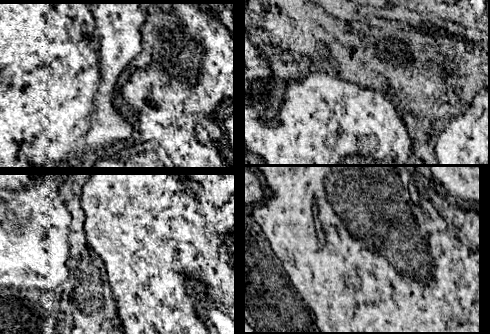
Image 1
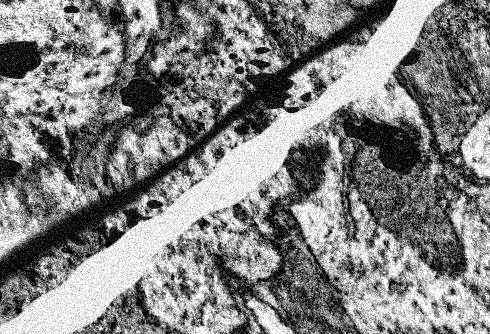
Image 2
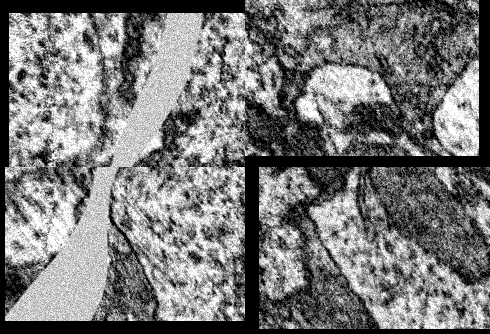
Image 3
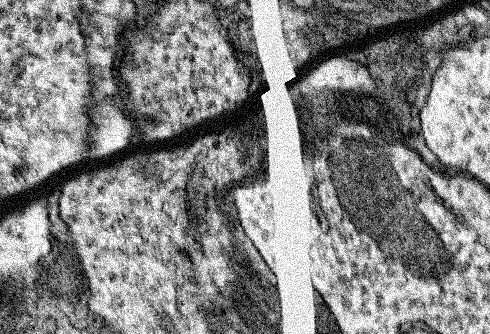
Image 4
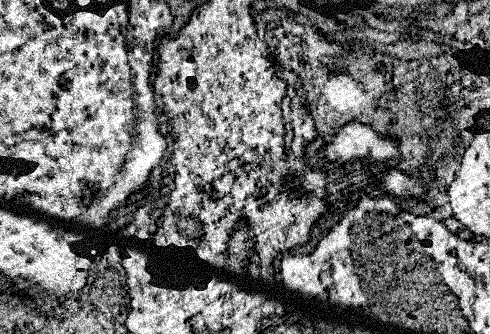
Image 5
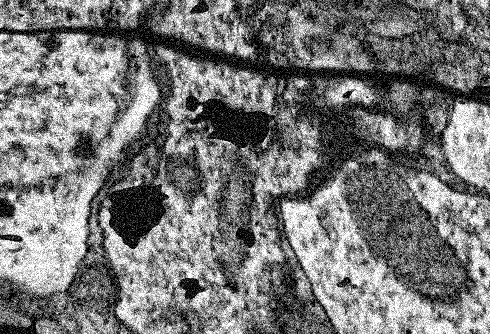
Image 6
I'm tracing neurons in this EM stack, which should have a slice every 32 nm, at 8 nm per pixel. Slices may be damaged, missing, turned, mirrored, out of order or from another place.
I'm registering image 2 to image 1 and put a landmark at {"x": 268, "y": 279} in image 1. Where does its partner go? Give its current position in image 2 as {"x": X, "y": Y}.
{"x": 296, "y": 264}

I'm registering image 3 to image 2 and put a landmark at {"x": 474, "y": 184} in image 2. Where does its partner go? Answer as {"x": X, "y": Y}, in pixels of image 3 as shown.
{"x": 489, "y": 182}

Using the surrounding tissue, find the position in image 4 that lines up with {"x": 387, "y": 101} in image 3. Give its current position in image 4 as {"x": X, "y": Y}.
{"x": 372, "y": 92}

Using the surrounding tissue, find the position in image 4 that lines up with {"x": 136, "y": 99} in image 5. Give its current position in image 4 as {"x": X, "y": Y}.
{"x": 97, "y": 82}

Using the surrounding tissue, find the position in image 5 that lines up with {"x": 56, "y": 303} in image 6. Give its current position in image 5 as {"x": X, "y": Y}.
{"x": 68, "y": 305}

